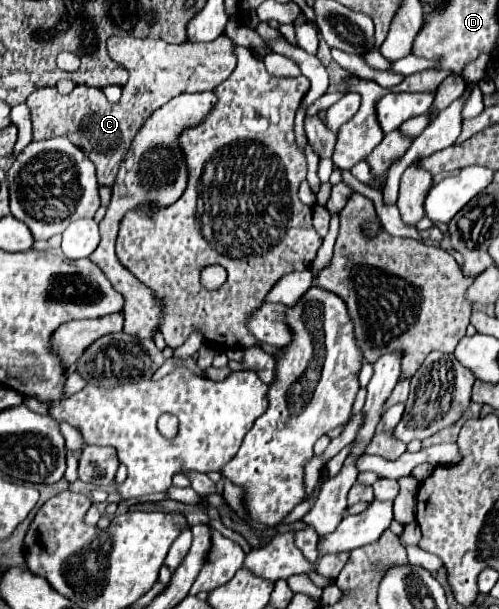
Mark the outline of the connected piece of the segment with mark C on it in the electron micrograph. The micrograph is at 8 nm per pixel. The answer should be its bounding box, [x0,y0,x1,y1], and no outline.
[27,35,237,187]

